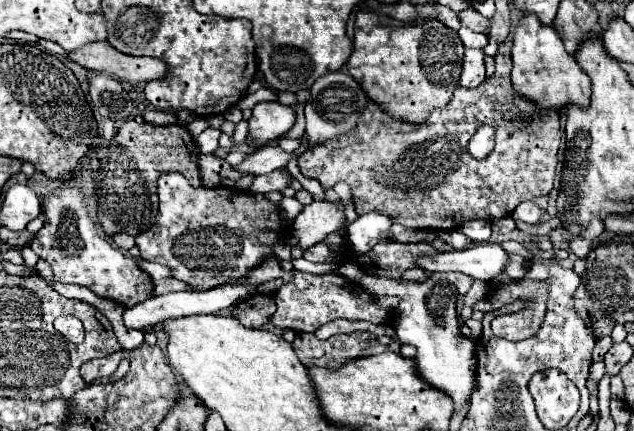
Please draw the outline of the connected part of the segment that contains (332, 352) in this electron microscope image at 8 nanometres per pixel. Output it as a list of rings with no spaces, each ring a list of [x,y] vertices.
[[[353,332],[353,334],[337,334],[327,340],[319,340],[315,334],[297,334],[293,340],[293,348],[303,366],[319,366],[337,370],[347,360],[357,360],[381,352],[399,352],[399,344],[393,342],[383,346],[377,342],[373,334]]]

